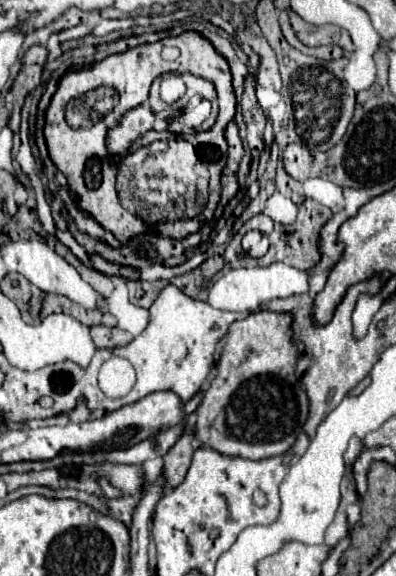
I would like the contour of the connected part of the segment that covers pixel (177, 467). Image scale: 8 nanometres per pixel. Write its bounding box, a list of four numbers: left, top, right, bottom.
[162,428,194,488]

